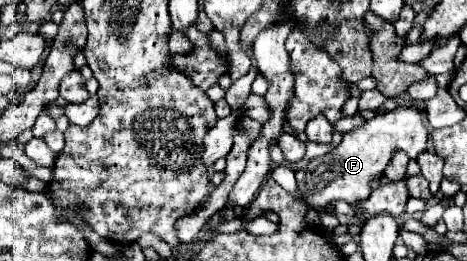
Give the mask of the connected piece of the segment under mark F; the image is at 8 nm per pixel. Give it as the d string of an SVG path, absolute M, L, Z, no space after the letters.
M398 106L396 110L376 114L374 118L366 120L364 126L346 132L338 148L324 154L322 158L310 160L304 170L296 172L298 188L304 200L314 208L324 208L336 200L346 200L348 204L366 200L370 196L372 180L382 178L384 168L396 150L404 150L410 158L418 158L418 154L426 150L426 144L428 130L422 124L420 112L412 106Z

